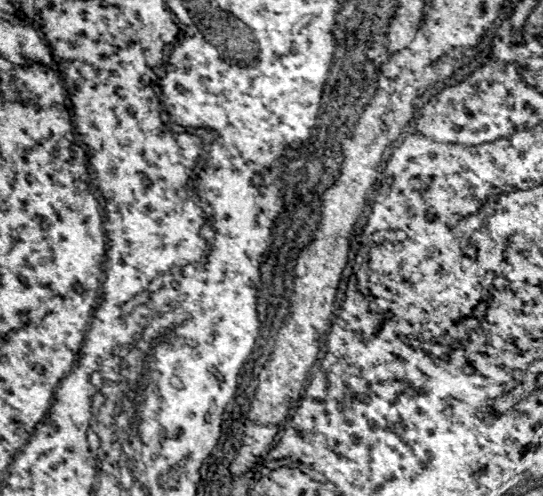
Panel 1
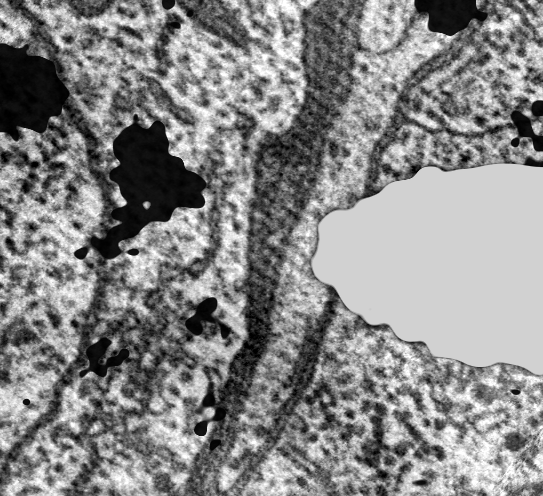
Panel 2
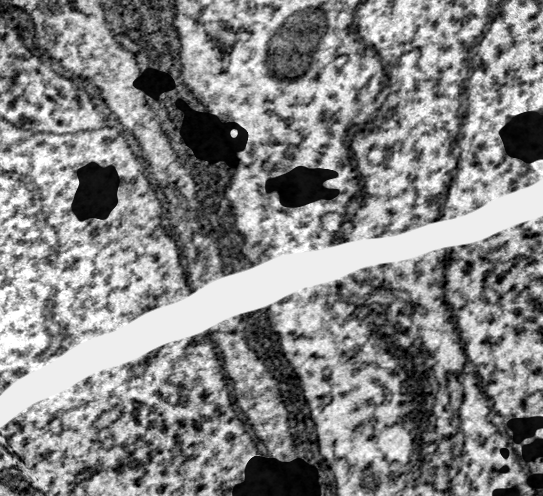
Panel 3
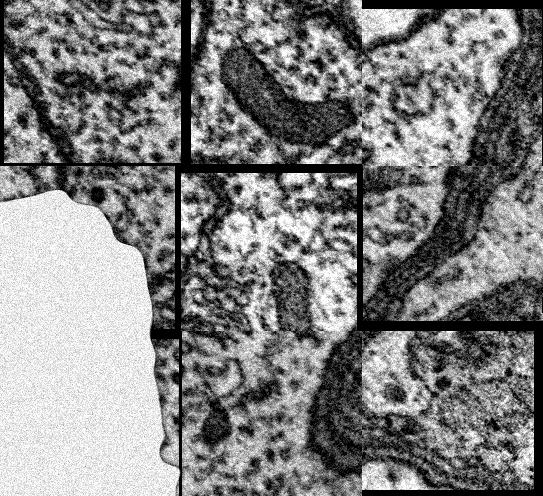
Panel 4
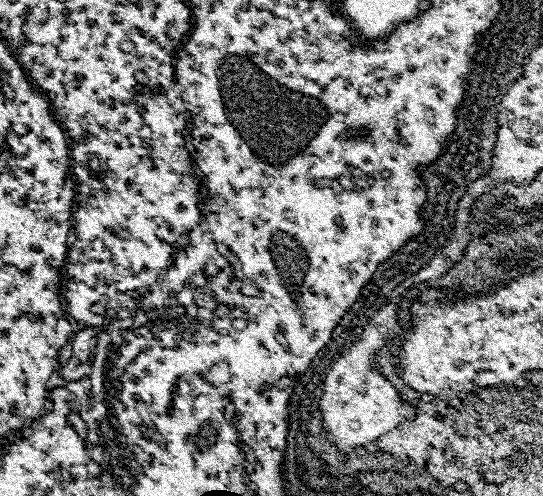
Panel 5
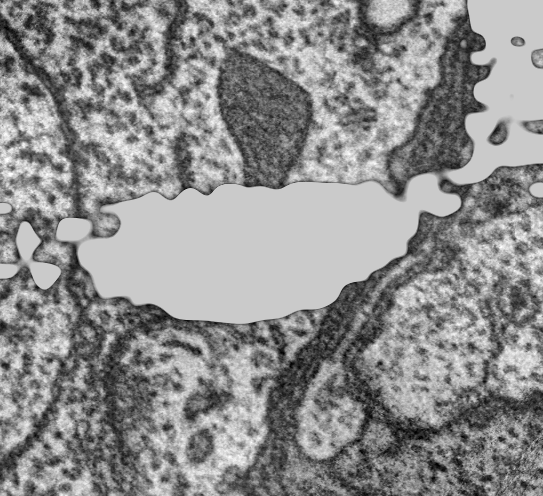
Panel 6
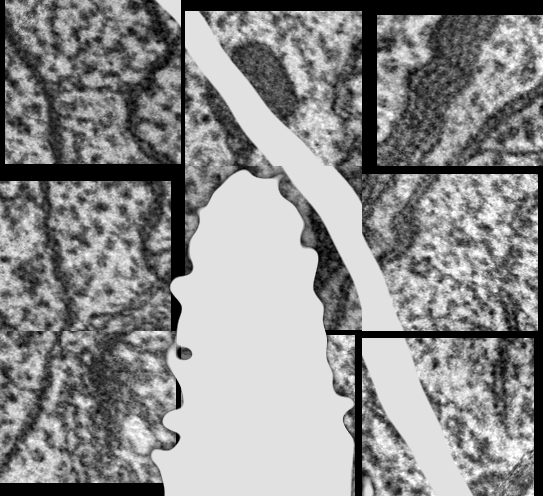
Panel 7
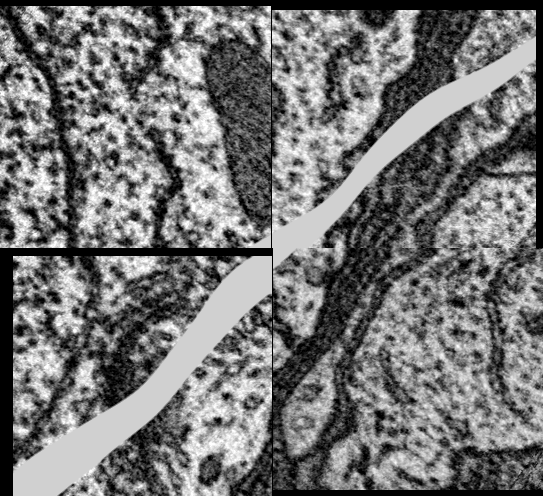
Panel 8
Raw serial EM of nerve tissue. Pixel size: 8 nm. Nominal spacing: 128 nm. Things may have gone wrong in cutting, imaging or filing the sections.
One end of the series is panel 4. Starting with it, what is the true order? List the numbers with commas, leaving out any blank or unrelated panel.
4, 5, 6, 8, 7, 3, 1, 2

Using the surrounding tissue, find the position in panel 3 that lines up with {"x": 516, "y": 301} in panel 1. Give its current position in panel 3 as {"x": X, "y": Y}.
{"x": 19, "y": 284}

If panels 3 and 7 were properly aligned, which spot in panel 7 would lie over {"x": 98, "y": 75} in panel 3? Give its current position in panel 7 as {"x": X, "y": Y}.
{"x": 468, "y": 96}

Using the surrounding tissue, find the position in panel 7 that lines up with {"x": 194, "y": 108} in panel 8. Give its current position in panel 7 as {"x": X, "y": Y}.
{"x": 194, "y": 138}

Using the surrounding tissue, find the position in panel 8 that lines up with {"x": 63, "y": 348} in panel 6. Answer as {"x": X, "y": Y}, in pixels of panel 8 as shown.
{"x": 66, "y": 343}

